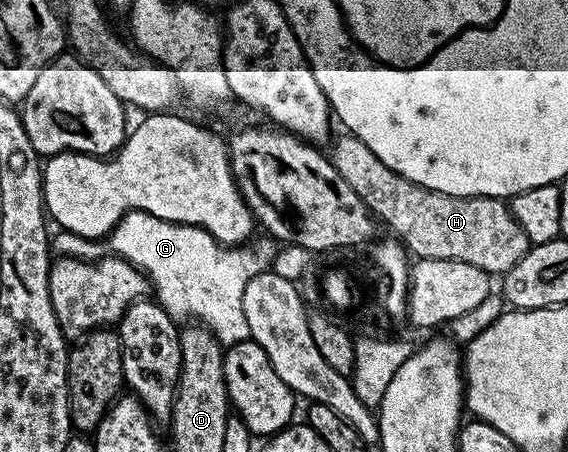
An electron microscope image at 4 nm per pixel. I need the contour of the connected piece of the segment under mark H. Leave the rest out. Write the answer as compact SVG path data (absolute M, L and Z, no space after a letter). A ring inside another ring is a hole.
M343 133L330 144L329 158L332 165L349 181L349 189L365 201L372 215L380 224L388 227L416 260L466 261L485 269L492 277L502 277L513 265L525 257L532 247L525 229L517 225L510 206L502 199L489 197L457 197L449 193L437 193L417 185L401 173L393 173L381 157L377 157L356 135Z

